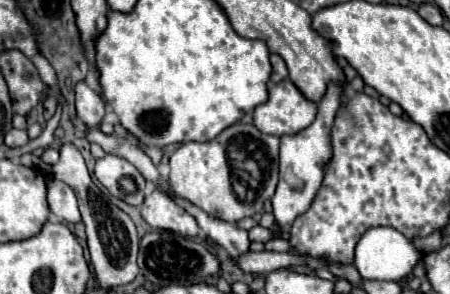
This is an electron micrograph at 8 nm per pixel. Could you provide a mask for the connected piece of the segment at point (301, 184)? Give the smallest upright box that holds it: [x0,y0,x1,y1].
[271,84,341,228]

